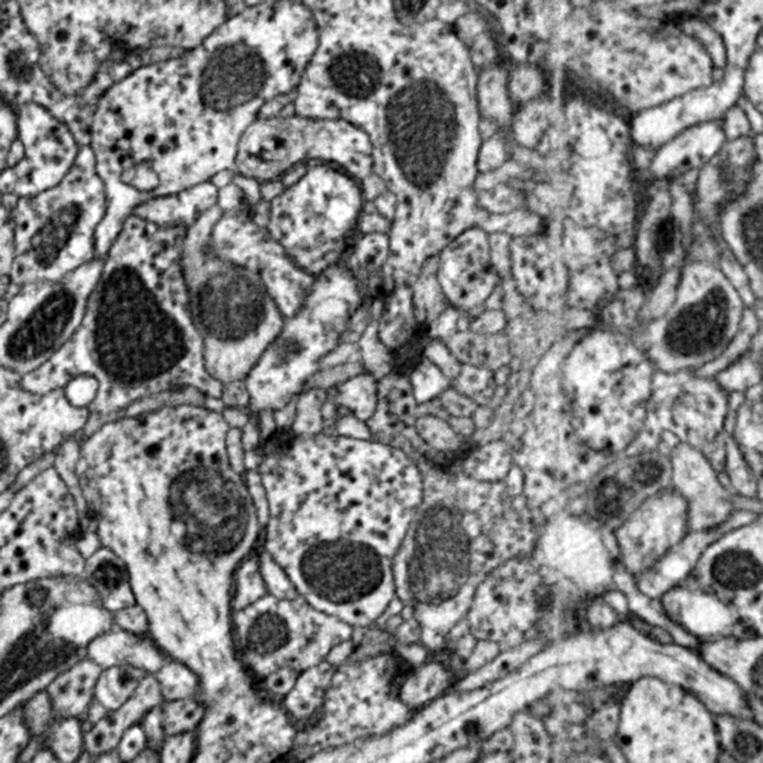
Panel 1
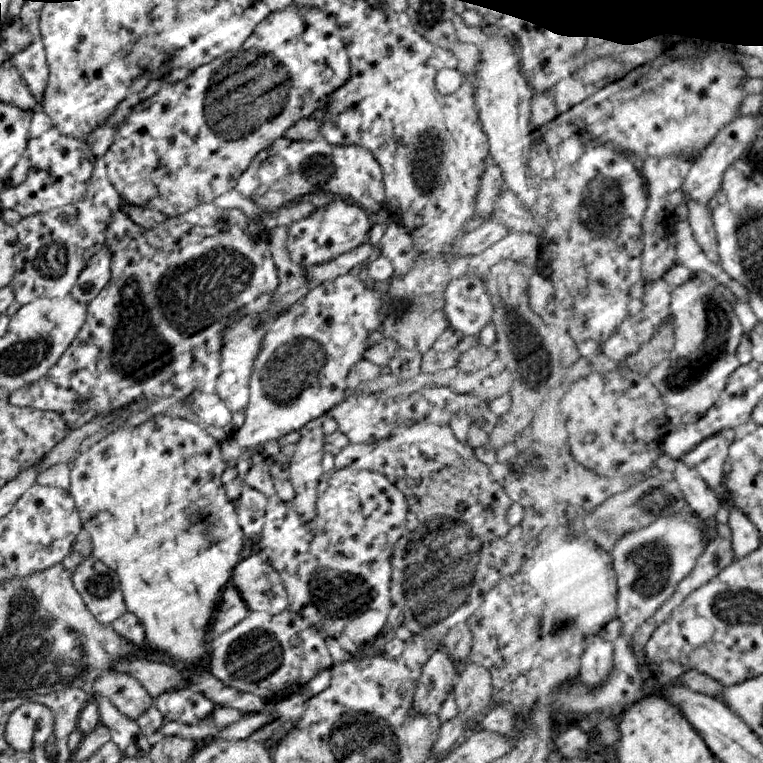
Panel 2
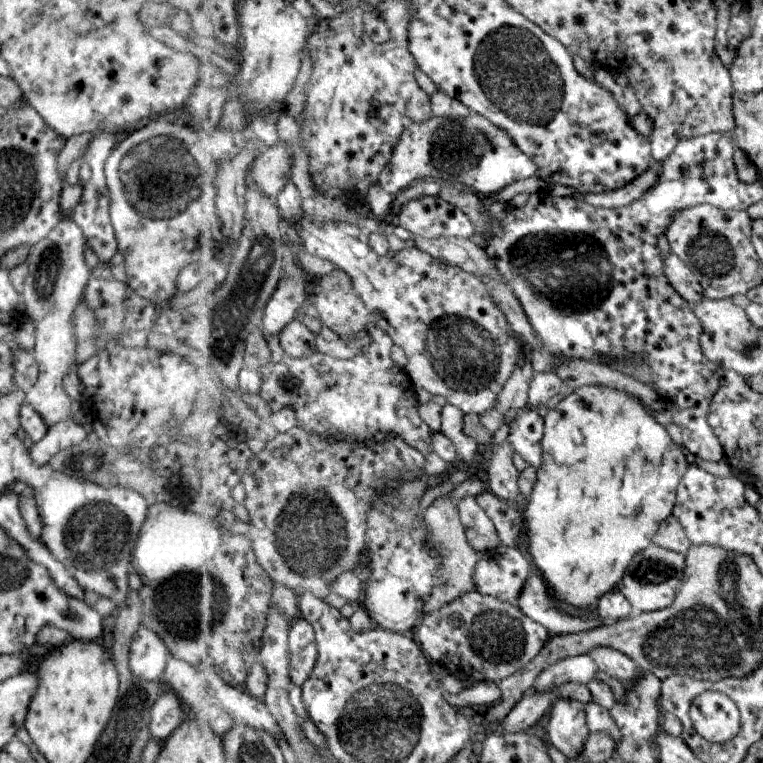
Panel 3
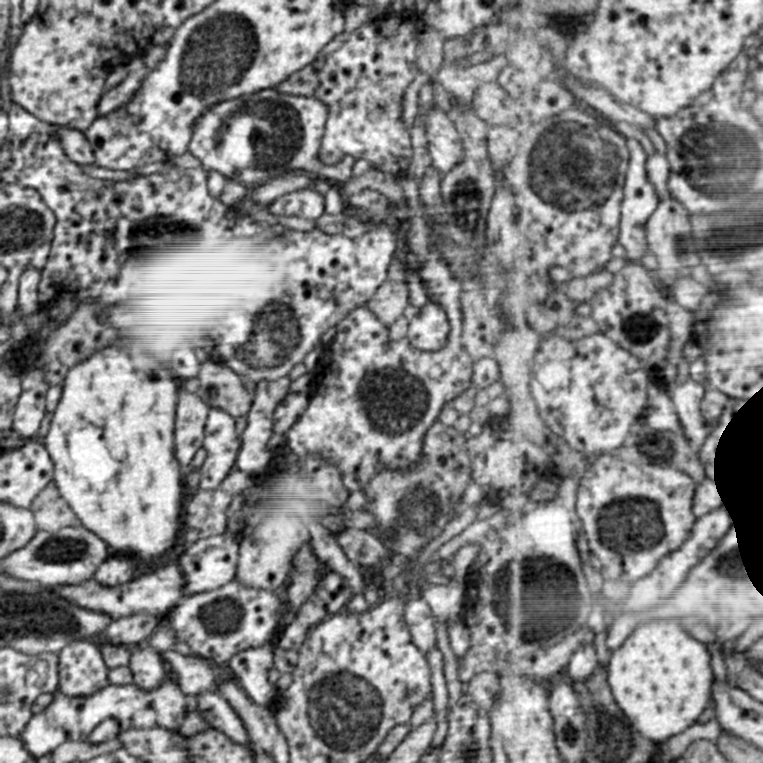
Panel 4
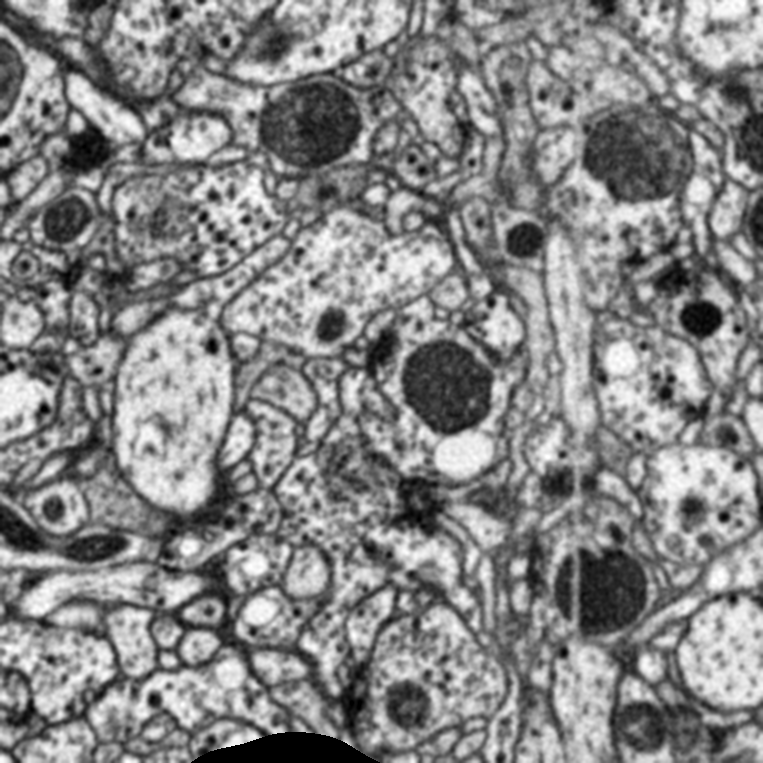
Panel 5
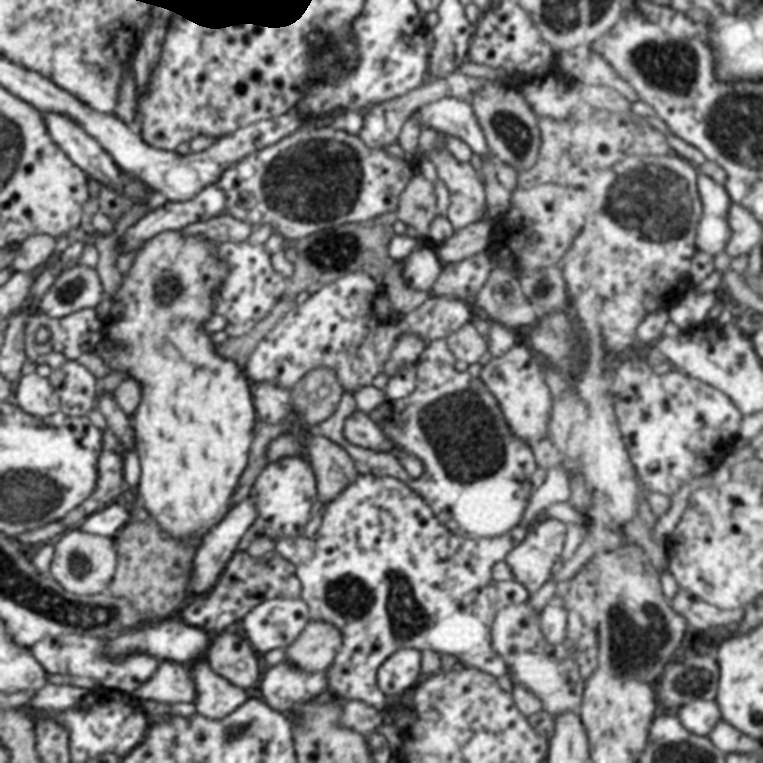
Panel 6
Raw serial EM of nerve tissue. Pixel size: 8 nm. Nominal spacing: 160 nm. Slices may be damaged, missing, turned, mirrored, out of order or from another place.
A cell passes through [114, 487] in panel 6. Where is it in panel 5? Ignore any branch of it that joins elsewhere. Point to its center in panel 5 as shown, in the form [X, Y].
[71, 431]

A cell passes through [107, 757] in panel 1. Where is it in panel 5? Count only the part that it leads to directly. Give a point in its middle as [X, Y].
[127, 627]

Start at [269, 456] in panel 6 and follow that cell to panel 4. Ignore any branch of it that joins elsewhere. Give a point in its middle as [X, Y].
[219, 388]

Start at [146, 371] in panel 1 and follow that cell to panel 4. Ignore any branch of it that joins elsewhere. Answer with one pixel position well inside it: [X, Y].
[114, 243]

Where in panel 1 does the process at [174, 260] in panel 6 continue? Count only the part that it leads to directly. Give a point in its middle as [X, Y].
[160, 484]

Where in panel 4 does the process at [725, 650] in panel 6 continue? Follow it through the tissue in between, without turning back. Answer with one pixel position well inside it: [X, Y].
[662, 678]

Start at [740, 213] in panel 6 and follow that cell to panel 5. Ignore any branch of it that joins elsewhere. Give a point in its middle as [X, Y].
[727, 217]

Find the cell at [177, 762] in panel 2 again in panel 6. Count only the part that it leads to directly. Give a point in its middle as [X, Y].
[215, 697]

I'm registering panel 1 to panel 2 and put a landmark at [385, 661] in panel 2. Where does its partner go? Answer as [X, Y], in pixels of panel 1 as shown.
[397, 638]

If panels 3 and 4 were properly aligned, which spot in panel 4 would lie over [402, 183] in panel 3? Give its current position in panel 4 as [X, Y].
[327, 166]

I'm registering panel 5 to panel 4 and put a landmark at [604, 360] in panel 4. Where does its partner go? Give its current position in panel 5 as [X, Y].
[662, 348]

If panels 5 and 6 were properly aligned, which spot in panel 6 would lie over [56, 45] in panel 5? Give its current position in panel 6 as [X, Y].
[62, 113]

